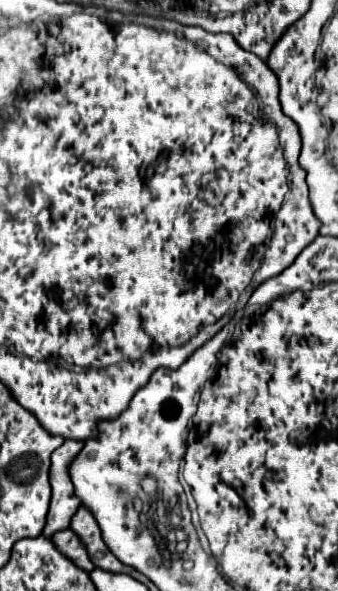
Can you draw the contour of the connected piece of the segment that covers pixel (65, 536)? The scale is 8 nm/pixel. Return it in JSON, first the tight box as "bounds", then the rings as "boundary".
{"bounds":[53,529,95,571],"boundary":[[[63,529],[59,533],[53,535],[53,543],[57,545],[57,549],[67,555],[71,561],[75,561],[75,565],[79,565],[85,571],[93,571],[95,565],[91,563],[89,555],[87,555],[87,547],[83,545],[83,541],[71,531],[71,529]]]}

